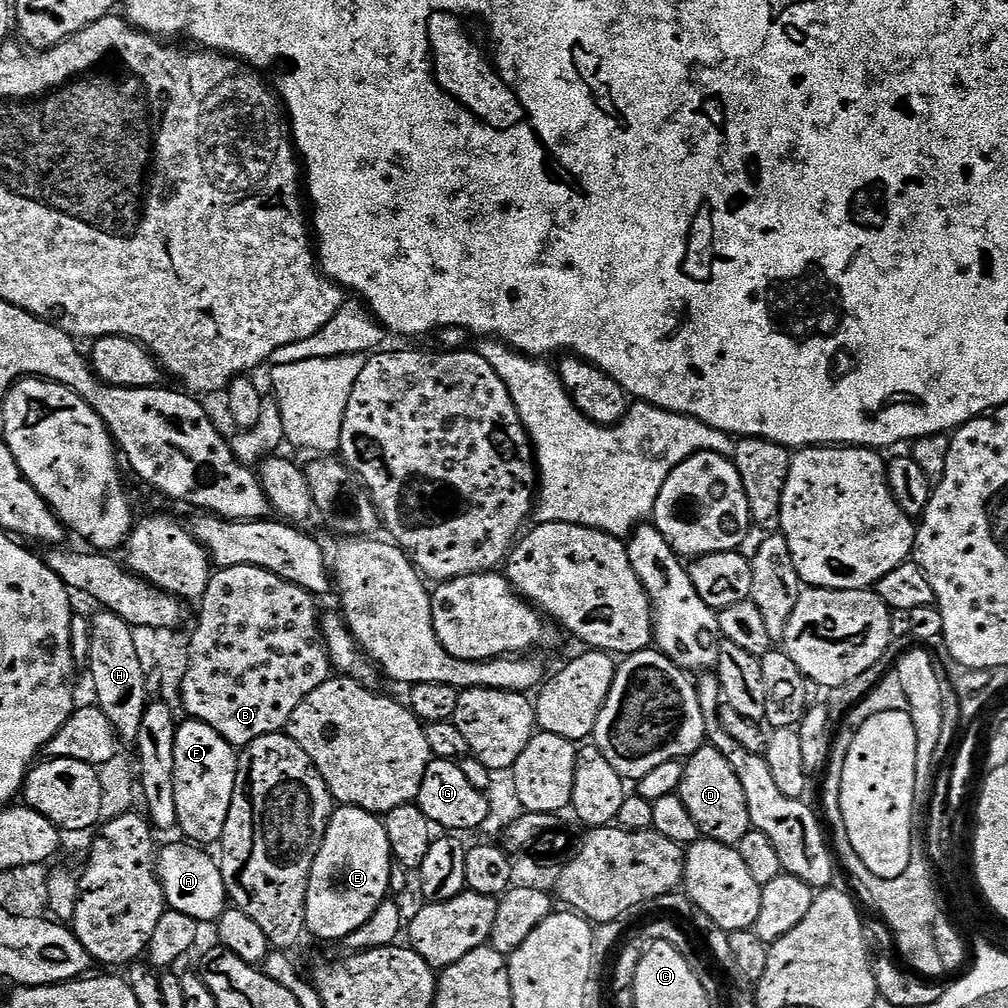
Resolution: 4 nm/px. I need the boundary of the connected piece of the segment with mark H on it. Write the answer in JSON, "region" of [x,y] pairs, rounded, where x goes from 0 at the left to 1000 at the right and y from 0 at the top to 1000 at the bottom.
{"region":[[[106,605],[96,606],[95,612],[90,612],[89,622],[91,632],[89,633],[89,645],[87,655],[91,659],[91,683],[95,686],[94,697],[109,712],[109,716],[115,722],[115,729],[119,731],[124,739],[134,739],[137,732],[137,724],[141,721],[141,708],[145,708],[149,691],[147,691],[148,668],[144,667],[141,656],[137,654],[137,644],[133,641],[133,629],[131,620],[126,619],[122,613],[113,607]]]}

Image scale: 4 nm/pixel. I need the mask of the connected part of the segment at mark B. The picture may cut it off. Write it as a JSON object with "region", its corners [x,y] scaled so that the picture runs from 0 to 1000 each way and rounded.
{"region":[[[245,560],[244,562],[228,562],[211,566],[208,577],[204,581],[204,589],[199,591],[196,596],[198,620],[191,627],[188,627],[187,664],[185,665],[185,673],[177,684],[179,694],[183,697],[184,704],[187,705],[186,709],[189,713],[204,716],[204,720],[216,724],[216,728],[220,728],[220,732],[224,732],[224,736],[235,744],[245,741],[246,738],[264,728],[282,726],[288,716],[288,708],[292,708],[292,704],[296,704],[296,700],[300,700],[304,688],[312,688],[312,685],[315,685],[315,681],[319,681],[319,677],[327,674],[331,667],[329,652],[326,651],[325,640],[321,637],[319,606],[317,607],[314,599],[316,598],[313,591],[303,583],[288,578],[287,575],[281,574],[278,570],[260,563]]]}

